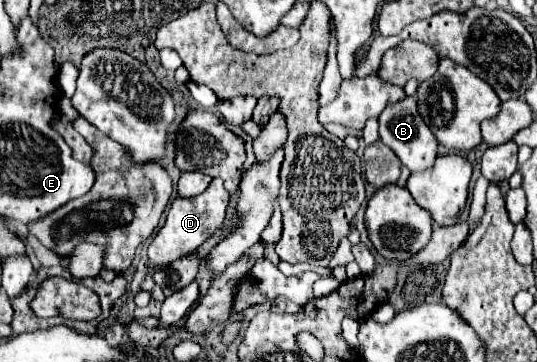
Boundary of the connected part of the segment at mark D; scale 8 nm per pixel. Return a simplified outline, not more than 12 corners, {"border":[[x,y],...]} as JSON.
{"border":[[229,193],[177,197],[149,245],[155,265],[197,251],[221,227]]}

